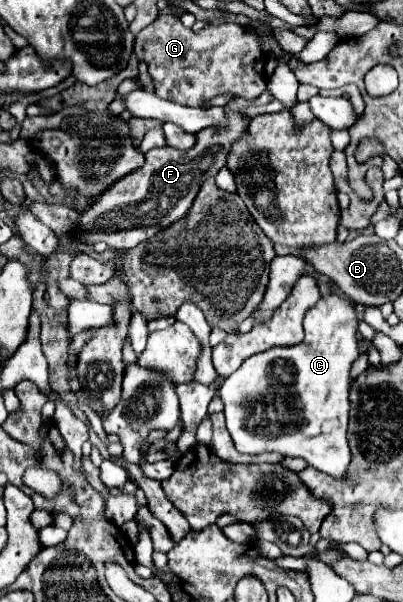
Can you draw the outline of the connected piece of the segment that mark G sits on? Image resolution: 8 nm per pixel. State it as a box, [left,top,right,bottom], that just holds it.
[134,19,266,107]

